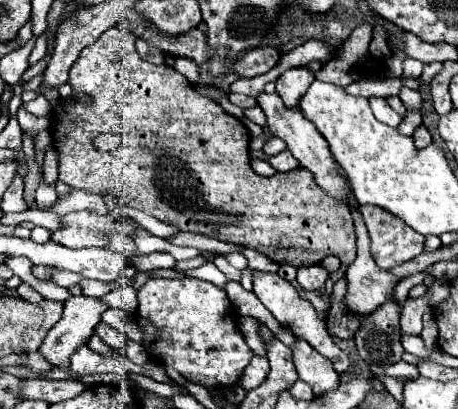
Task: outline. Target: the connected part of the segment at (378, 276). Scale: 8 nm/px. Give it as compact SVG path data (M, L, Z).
M351 197L351 215L353 215L353 221L355 221L355 233L357 233L357 259L349 265L347 273L345 273L345 279L349 283L347 287L347 297L345 297L345 305L347 309L355 315L367 315L371 311L375 311L383 301L387 301L387 297L393 293L395 285L399 283L397 277L393 277L389 271L385 269L379 269L377 263L373 261L371 257L371 251L369 251L369 235L367 235L367 227L363 223L363 217L359 213L359 205L355 203L355 197Z

